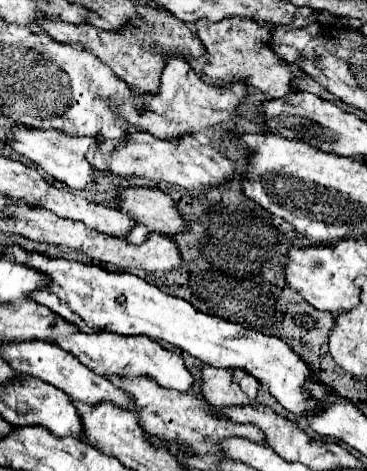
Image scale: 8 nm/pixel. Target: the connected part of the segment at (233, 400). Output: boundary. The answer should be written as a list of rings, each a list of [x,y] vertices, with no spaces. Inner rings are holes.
[[[202,364],[198,388],[202,398],[212,406],[240,406],[250,402],[244,396],[244,392],[240,392],[240,386],[234,384],[232,370],[226,370],[226,368],[214,368],[214,366]]]

